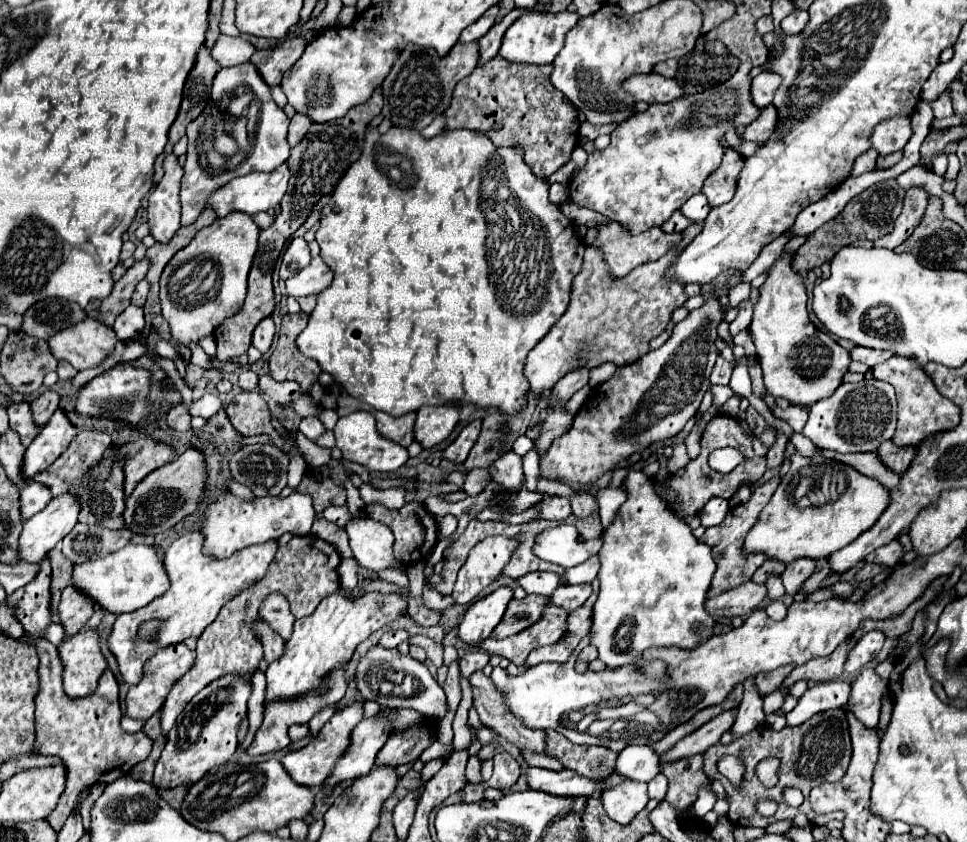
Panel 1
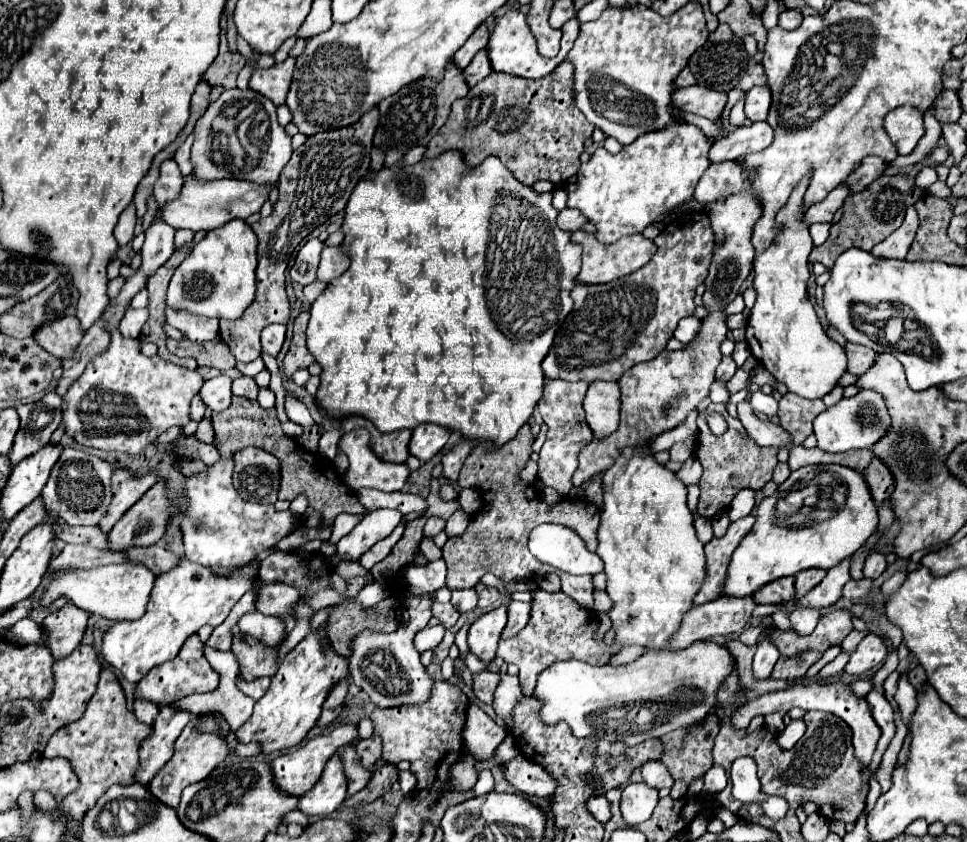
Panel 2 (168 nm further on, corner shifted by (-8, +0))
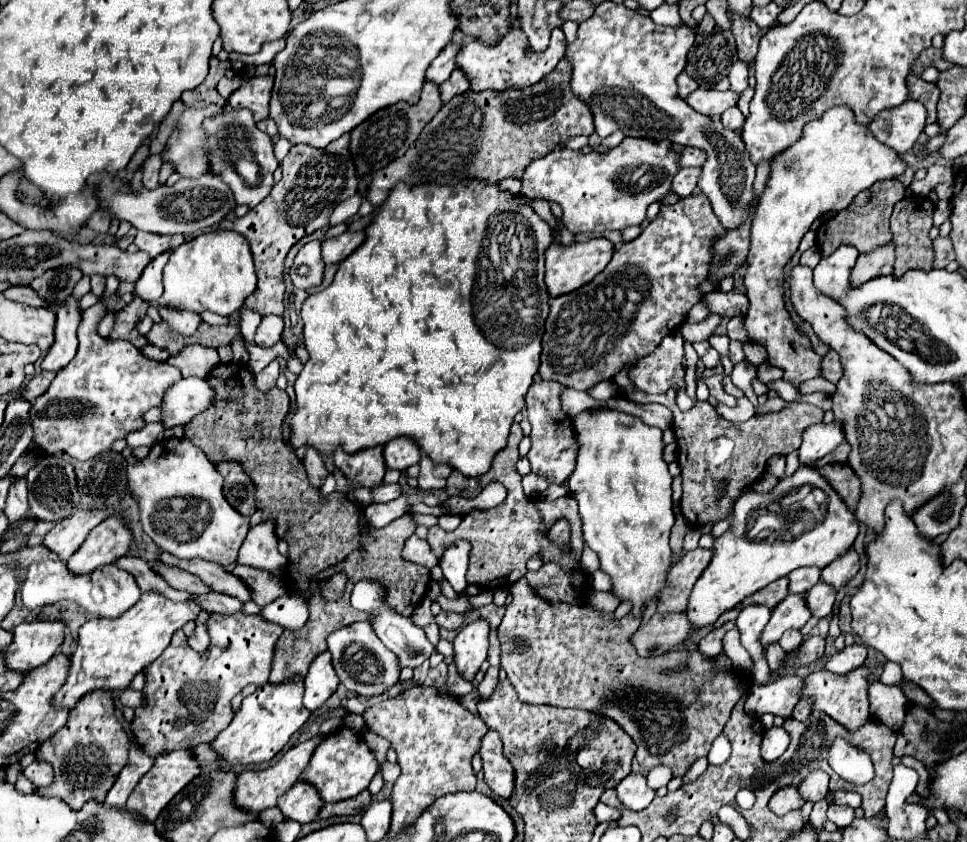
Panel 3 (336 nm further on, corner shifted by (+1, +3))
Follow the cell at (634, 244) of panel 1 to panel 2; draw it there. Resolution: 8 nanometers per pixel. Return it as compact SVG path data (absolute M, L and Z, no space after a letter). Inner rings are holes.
M582 229L572 233L572 239L582 245L582 271L576 277L578 283L610 283L614 279L620 279L624 275L630 275L632 271L638 271L648 259L652 259L652 251L656 251L656 243L644 235L630 235L620 239L618 243L604 245L596 239L594 233L586 233Z

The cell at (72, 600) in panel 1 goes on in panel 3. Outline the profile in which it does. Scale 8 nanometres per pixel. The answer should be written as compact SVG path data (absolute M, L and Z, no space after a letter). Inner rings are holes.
M55 620L55 622L21 622L13 628L13 642L3 650L3 660L7 666L11 666L17 672L27 674L29 670L47 664L47 660L59 652L65 636L65 624Z

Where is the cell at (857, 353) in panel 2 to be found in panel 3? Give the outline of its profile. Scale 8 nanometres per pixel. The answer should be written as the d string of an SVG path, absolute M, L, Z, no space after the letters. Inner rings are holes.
M829 350L823 360L821 360L821 376L833 384L839 382L839 378L843 376L843 368L839 362L839 354L835 350Z

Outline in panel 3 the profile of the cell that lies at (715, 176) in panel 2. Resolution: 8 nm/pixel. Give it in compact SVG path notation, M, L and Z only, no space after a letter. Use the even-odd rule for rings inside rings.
M681 168L671 182L671 192L677 194L679 198L687 198L697 186L699 174L701 174L701 168Z

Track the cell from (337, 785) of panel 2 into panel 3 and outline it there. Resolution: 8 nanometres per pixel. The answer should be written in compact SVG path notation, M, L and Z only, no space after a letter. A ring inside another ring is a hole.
M297 782L277 800L277 808L283 812L283 816L289 820L297 820L299 824L313 822L321 806L323 800L317 794L317 790L311 784L303 784L303 782Z

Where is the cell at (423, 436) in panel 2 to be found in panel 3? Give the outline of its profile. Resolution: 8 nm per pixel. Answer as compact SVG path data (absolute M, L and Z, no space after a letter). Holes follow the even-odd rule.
M395 438L383 446L383 458L389 470L405 472L409 466L421 460L421 450L409 438Z

